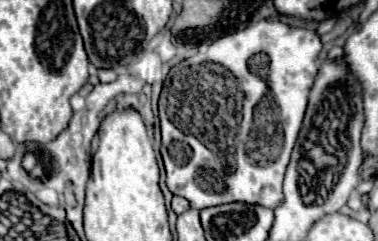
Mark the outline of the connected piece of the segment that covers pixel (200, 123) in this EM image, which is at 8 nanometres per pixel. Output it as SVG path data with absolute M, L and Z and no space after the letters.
M260 20L234 36L216 40L204 54L176 64L164 82L158 104L162 158L170 192L184 196L196 210L230 202L260 204L272 210L280 206L284 172L302 126L320 50L322 42L314 30L296 28L282 20Z

